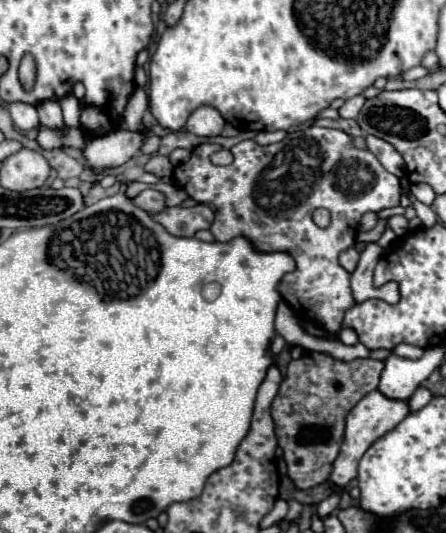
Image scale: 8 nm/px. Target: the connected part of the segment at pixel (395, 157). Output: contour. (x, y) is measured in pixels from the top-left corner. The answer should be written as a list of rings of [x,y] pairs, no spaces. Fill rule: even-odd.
[[[367,136],[367,148],[379,158],[379,162],[385,166],[385,170],[389,170],[395,176],[405,176],[405,162],[403,156],[385,140],[377,138],[377,136]]]

